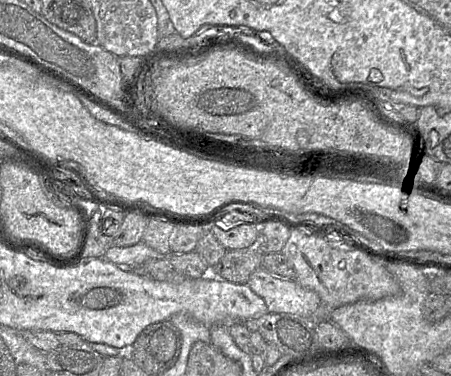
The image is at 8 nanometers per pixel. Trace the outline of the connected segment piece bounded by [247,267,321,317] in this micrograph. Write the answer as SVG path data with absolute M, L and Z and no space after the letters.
M259 268L247 285L266 303L269 313L288 313L311 317L321 304L320 296L296 280L283 279Z

